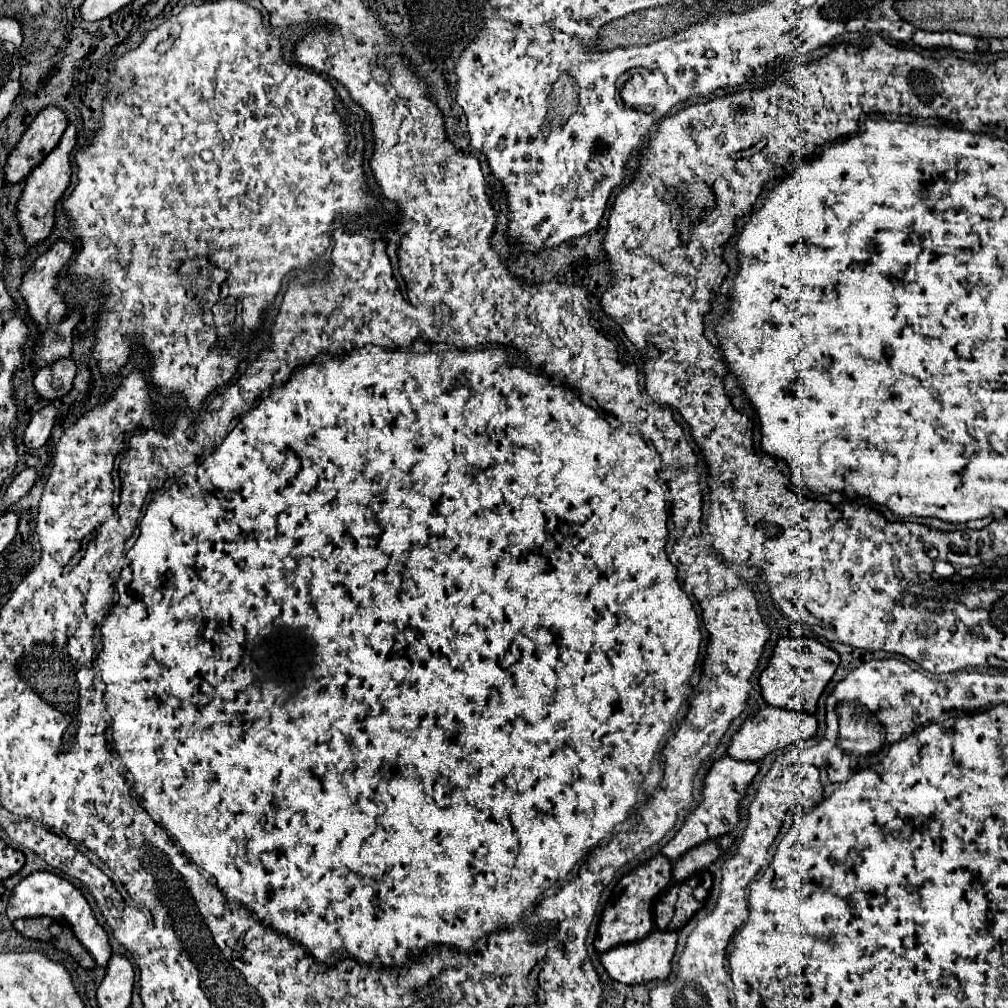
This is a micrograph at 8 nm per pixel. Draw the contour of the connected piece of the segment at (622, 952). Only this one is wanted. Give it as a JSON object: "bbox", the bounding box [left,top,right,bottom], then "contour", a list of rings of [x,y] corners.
{"bbox":[601,929,677,985],"contour":[[[655,929],[649,937],[637,943],[619,945],[611,953],[603,953],[601,963],[615,981],[625,983],[625,985],[639,985],[639,983],[649,983],[655,979],[667,979],[673,969],[675,949],[677,949],[677,933]]]}

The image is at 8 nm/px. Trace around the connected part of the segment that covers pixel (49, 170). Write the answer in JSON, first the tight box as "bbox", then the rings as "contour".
{"bbox":[17,125,77,245],"contour":[[[69,125],[61,137],[61,143],[43,159],[43,163],[39,167],[35,167],[31,171],[31,175],[25,181],[23,195],[17,203],[17,219],[21,225],[21,233],[25,235],[25,241],[29,245],[35,245],[35,243],[47,239],[55,225],[55,205],[71,183],[71,159],[69,157],[71,157],[71,151],[75,149],[75,145],[77,145],[77,129],[75,129],[75,125]]]}

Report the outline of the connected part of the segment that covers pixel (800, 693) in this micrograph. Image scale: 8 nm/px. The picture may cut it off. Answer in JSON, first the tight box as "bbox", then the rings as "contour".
{"bbox":[759,637,839,715],"contour":[[[783,637],[777,641],[767,669],[759,677],[763,699],[781,709],[795,709],[813,715],[817,701],[839,667],[839,653],[813,637]]]}

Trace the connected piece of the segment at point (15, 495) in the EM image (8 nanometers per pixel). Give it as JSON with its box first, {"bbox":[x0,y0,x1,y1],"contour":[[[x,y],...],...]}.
{"bbox":[5,467,37,505],"contour":[[[27,467],[25,471],[21,471],[21,473],[13,479],[13,483],[9,485],[9,489],[7,489],[7,493],[5,493],[7,505],[17,503],[17,501],[33,487],[35,479],[37,479],[37,469],[35,469],[35,467]]]}

